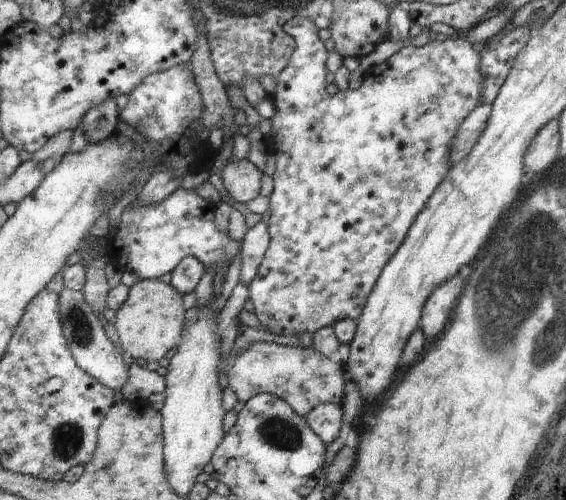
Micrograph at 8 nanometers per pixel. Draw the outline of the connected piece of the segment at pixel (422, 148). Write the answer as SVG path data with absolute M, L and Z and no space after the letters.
M293 18L287 21L287 34L295 38L297 45L295 54L290 65L276 78L276 91L272 96L276 113L272 116L272 129L265 137L267 152L274 155L277 164L276 171L272 175L274 186L270 197L271 215L268 221L271 236L271 246L265 254L265 258L259 268L257 278L249 285L250 300L254 305L257 318L263 324L263 330L279 336L301 336L301 334L315 334L325 327L335 326L339 321L350 318L359 320L363 314L363 308L369 300L370 294L374 292L375 285L378 284L382 270L390 264L391 258L399 252L399 246L405 240L405 235L415 216L426 208L427 201L431 194L446 178L450 170L449 150L453 136L457 128L462 125L463 119L479 105L479 56L478 51L460 35L456 39L440 37L433 42L427 42L421 47L408 45L401 47L397 53L381 63L374 72L368 74L358 89L337 92L331 96L327 92L327 56L329 52L325 44L319 38L319 29L314 24L314 20L309 18Z

